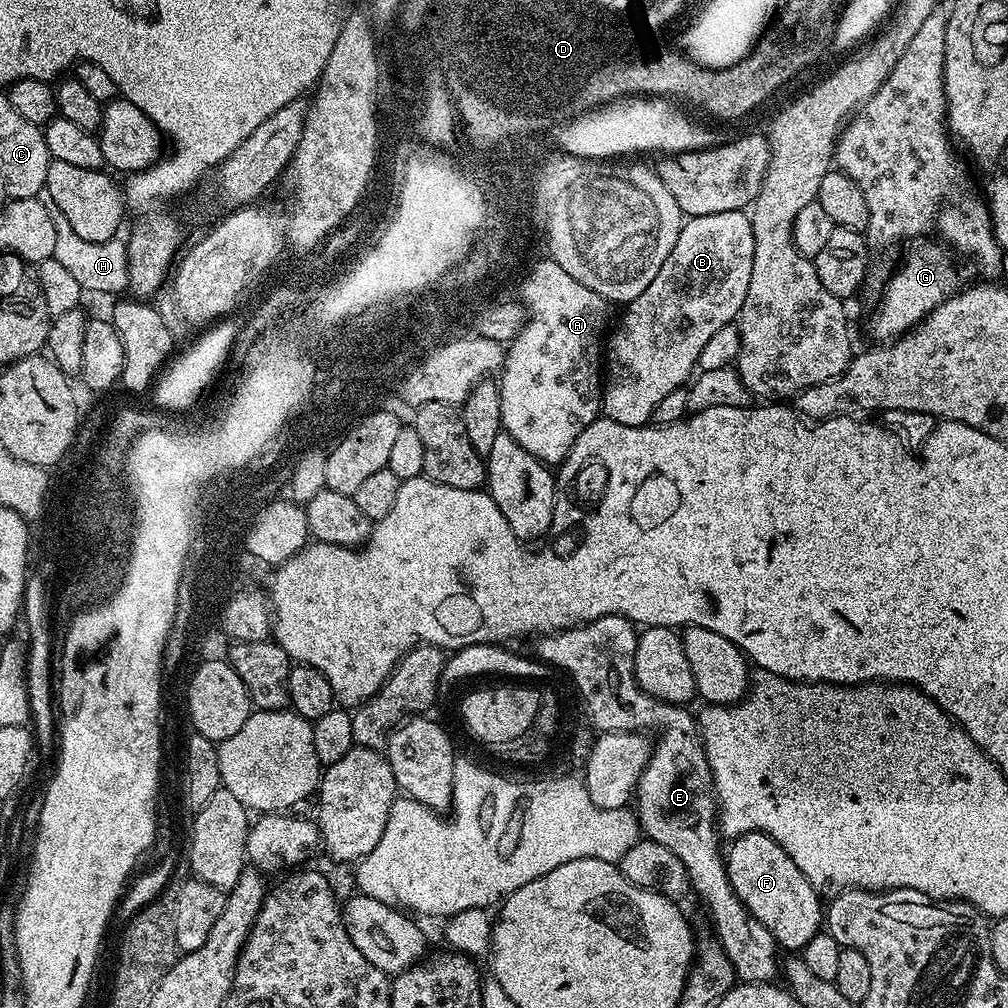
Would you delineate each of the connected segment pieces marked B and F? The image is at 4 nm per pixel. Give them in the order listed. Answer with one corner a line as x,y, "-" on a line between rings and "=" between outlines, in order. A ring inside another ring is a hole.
743,211
693,216
683,221
670,258
662,262
662,270
658,270
654,282
623,309
624,317
607,341
606,371
602,376
602,412
607,419
622,426
647,425
655,417
662,398
693,379
702,346
722,326
739,317
750,286
750,270
754,270
754,230
751,219
=
747,832
744,836
735,837
729,844
732,845
729,848
727,845
726,848
726,867
728,881
734,894
743,902
746,910
750,914
754,914
754,918
758,918
758,922
762,922
762,926
766,926
766,930
770,930
770,934
776,939
777,945
781,949
802,950
806,946
806,942
810,942
810,938
814,938
817,932
821,931
821,897
817,896
816,891
810,886
810,882
806,882
802,870
798,870
798,866
794,866
794,858
790,858
790,854
786,854
786,850
782,850
782,846
778,846
778,842
774,842
774,838
761,832

